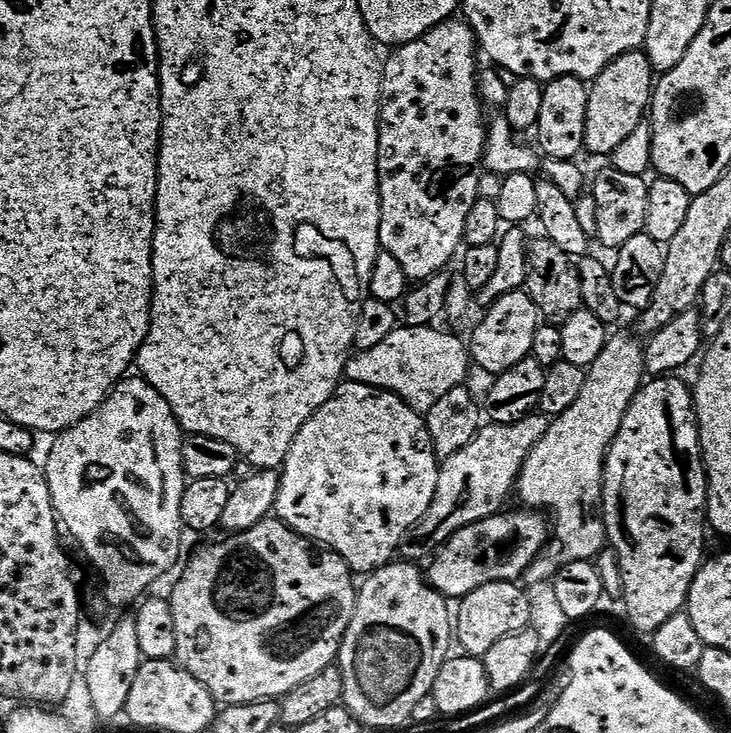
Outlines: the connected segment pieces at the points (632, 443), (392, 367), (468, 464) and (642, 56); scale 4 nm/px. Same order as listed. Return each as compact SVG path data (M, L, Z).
M669 374L659 378L652 378L641 387L630 402L630 410L626 410L626 418L622 418L622 426L614 438L612 445L608 447L608 459L604 462L604 503L602 515L604 517L604 531L607 543L616 552L622 566L622 582L624 583L624 594L622 603L628 610L628 620L640 632L651 634L658 630L674 614L685 611L690 594L690 586L698 574L700 565L706 559L704 553L704 528L706 532L706 521L708 519L708 475L704 469L704 455L700 445L700 428L696 425L696 405L694 403L694 392L682 381L676 380L675 375Z
M397 326L394 334L378 342L378 346L353 351L344 368L345 377L359 384L392 392L416 412L428 413L445 394L450 394L450 390L465 383L470 367L470 348L465 337L438 327Z
M543 414L524 416L521 420L515 420L513 424L488 422L481 427L476 437L469 444L462 446L462 450L458 450L458 454L443 457L438 474L438 486L434 490L434 498L424 517L408 531L404 541L400 544L399 555L408 562L427 561L432 553L441 544L445 544L458 530L462 530L479 520L497 515L507 505L504 503L507 502L508 495L513 495L516 479L520 477L522 466L526 462L530 450L534 450L536 443L546 434L549 423L549 417Z
M643 50L618 57L602 74L591 81L588 90L588 117L584 147L596 156L611 157L618 145L640 124L645 123L654 91L652 64Z

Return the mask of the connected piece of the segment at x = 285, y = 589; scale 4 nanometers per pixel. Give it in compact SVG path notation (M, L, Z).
M275 518L266 519L250 530L233 532L223 538L225 540L220 540L217 544L212 544L209 548L193 554L192 561L185 566L184 573L176 584L176 589L170 593L174 610L174 630L178 638L175 659L179 667L187 670L194 678L198 678L198 682L202 682L202 686L210 690L217 705L249 704L259 700L282 698L290 690L302 686L302 682L310 682L314 674L322 674L324 668L331 668L337 663L344 635L350 626L350 618L354 618L357 581L352 581L354 579L352 569L337 552L321 550L313 541L307 540L305 536L299 536L293 528L287 528L282 521Z

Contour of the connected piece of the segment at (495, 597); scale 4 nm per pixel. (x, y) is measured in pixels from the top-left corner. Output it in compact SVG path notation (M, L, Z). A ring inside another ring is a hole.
M511 580L490 582L486 586L478 586L478 590L474 590L459 601L458 611L454 616L454 640L458 648L460 644L459 651L463 655L483 658L497 642L502 642L502 638L510 638L514 634L525 631L531 625L532 596L524 593L520 586L519 583Z

